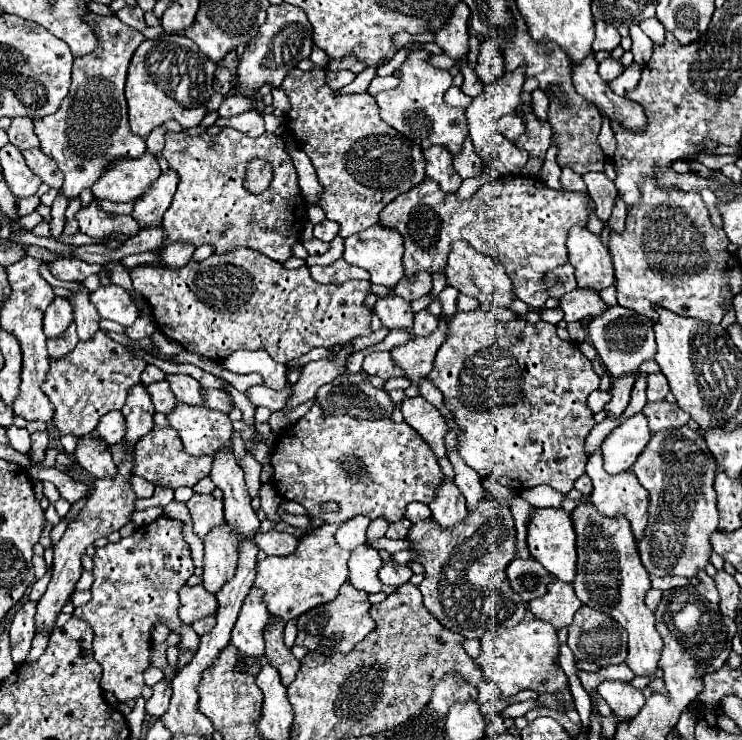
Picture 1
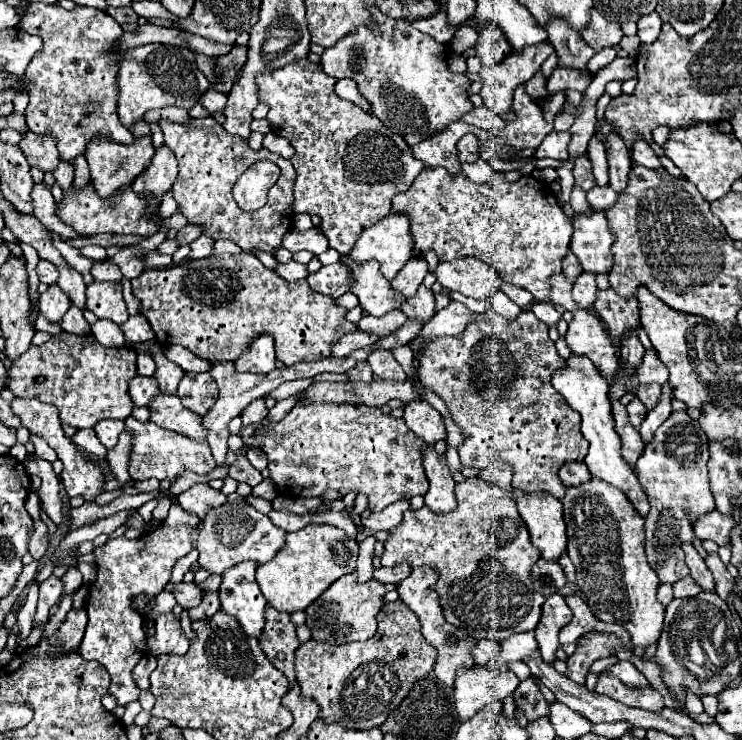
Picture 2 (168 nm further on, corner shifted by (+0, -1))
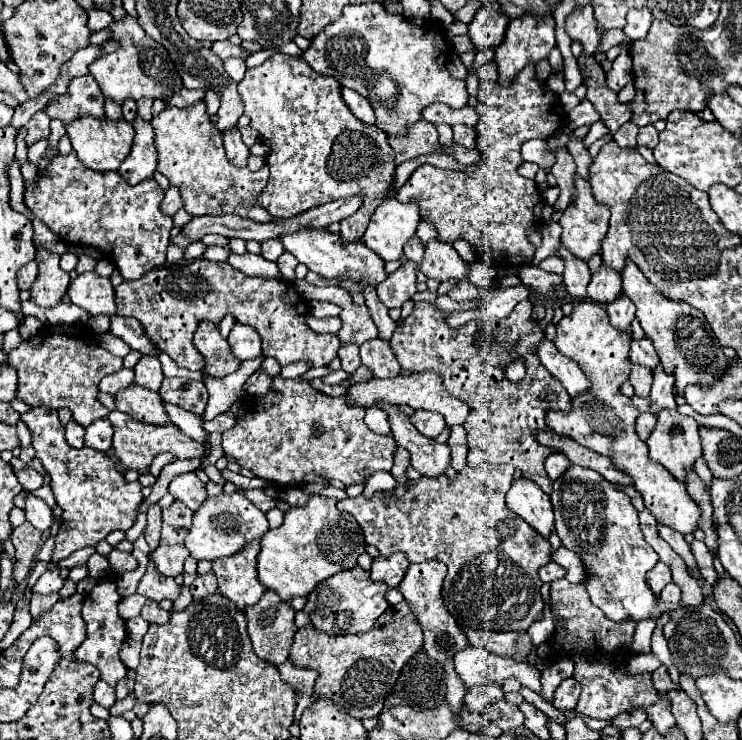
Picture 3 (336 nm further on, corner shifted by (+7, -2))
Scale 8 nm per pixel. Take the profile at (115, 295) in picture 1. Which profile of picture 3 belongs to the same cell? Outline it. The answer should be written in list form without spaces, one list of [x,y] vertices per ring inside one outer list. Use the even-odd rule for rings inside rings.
[[[95,272],[79,274],[67,288],[67,294],[73,304],[89,312],[91,316],[115,316],[115,292],[109,278],[101,278]]]

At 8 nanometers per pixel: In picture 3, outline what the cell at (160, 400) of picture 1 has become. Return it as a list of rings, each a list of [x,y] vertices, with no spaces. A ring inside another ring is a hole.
[[[123,368],[123,370],[115,372],[115,374],[105,376],[105,378],[99,382],[99,390],[101,390],[101,392],[109,392],[111,396],[115,396],[115,392],[119,392],[119,390],[123,390],[123,388],[129,388],[129,386],[133,386],[133,384],[135,384],[135,374],[133,374],[133,370]]]

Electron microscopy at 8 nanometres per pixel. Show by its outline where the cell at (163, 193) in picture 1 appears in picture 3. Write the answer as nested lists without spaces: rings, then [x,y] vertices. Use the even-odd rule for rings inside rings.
[[[137,116],[133,128],[135,128],[135,140],[131,154],[125,158],[125,162],[119,168],[119,174],[123,174],[123,178],[131,186],[153,178],[157,170],[157,148],[155,148],[151,124]]]

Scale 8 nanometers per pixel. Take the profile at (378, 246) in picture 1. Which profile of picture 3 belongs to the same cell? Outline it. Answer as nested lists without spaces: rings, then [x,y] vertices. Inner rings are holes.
[[[397,198],[385,200],[367,226],[361,242],[371,248],[383,262],[401,260],[403,246],[415,236],[419,226],[419,206],[415,202],[401,204]]]

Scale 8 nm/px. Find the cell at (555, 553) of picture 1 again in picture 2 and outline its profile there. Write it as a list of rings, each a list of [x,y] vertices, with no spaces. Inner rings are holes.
[[[524,493],[516,497],[518,513],[528,525],[532,543],[542,551],[546,561],[558,561],[566,551],[566,525],[562,503],[550,493]]]

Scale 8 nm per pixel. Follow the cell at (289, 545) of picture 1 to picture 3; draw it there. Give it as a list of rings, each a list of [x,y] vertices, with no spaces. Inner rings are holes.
[[[221,494],[209,496],[205,504],[193,514],[193,526],[185,538],[185,546],[195,560],[209,560],[215,562],[217,558],[235,556],[239,554],[251,540],[263,538],[269,530],[265,514],[255,508],[243,494]]]

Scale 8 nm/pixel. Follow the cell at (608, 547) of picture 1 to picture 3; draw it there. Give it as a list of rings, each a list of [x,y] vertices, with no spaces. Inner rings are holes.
[[[571,466],[553,482],[551,504],[555,510],[555,530],[565,548],[571,548],[585,566],[587,578],[583,586],[595,606],[615,622],[659,618],[657,596],[647,584],[647,572],[657,564],[657,552],[645,542],[639,528],[637,510],[629,496],[601,474],[589,468]]]

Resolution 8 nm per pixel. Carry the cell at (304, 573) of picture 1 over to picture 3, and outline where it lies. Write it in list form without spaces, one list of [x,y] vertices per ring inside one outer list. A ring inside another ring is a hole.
[[[313,496],[305,506],[293,506],[285,512],[285,522],[261,538],[261,552],[257,556],[259,582],[267,590],[277,592],[285,602],[297,596],[307,598],[319,582],[351,570],[357,564],[357,556],[365,550],[363,540],[335,508],[335,502],[335,498]]]

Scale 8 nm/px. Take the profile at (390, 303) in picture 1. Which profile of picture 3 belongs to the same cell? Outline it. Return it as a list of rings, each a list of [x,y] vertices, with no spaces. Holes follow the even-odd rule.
[[[319,228],[319,230],[299,230],[295,234],[287,234],[281,236],[281,242],[285,246],[287,252],[295,254],[295,258],[299,262],[303,262],[309,270],[317,272],[319,276],[327,278],[327,280],[353,280],[357,282],[357,286],[361,288],[361,292],[365,292],[365,288],[377,288],[385,278],[385,270],[383,270],[383,260],[379,256],[375,256],[375,252],[371,252],[367,246],[363,246],[361,242],[353,242],[353,244],[339,244],[339,236],[337,234],[329,234],[327,230]]]

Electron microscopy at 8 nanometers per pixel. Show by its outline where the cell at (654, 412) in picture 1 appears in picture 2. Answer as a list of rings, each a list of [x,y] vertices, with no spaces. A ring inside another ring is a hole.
[[[638,383],[634,387],[634,393],[636,397],[646,405],[646,409],[654,407],[660,399],[660,385],[658,383],[650,383],[650,385],[644,385],[644,383]]]

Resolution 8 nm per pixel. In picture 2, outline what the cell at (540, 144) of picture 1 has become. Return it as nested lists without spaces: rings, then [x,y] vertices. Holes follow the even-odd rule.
[[[554,93],[546,99],[544,103],[544,119],[548,121],[554,121],[556,113],[562,111],[562,105],[564,105],[564,93]]]

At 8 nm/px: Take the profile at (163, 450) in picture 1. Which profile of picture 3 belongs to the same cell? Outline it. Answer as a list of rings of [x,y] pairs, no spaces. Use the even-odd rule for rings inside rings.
[[[113,410],[109,414],[109,420],[111,420],[113,428],[115,428],[113,450],[115,450],[115,456],[119,458],[121,466],[125,470],[137,470],[139,474],[149,474],[149,468],[151,468],[155,456],[159,456],[163,452],[171,452],[175,456],[175,460],[195,460],[195,458],[205,456],[205,448],[199,442],[185,436],[183,432],[179,432],[179,428],[175,428],[175,424],[153,426],[153,424],[133,420],[131,416],[127,416],[127,414],[119,412],[119,410]]]

